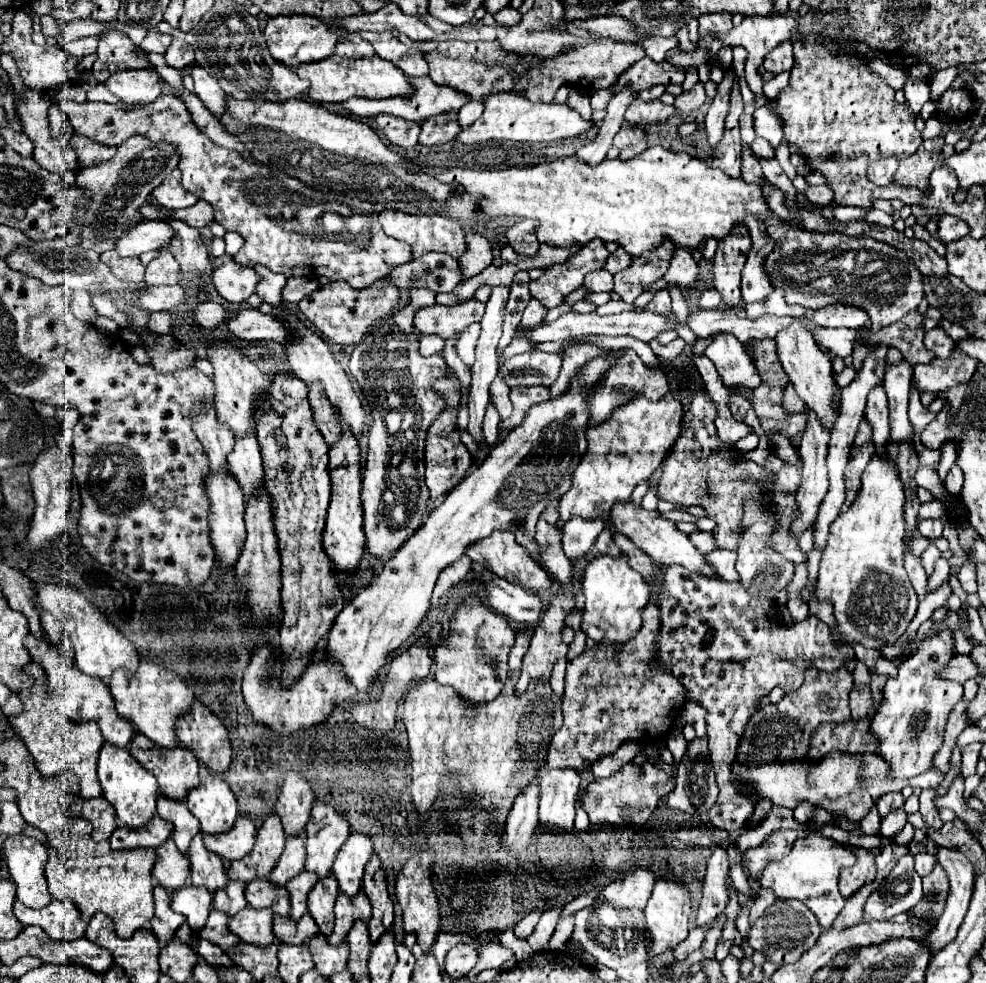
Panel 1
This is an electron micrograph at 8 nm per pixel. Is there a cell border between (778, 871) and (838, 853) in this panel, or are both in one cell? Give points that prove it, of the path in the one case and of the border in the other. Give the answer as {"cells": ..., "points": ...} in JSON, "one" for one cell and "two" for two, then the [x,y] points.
{"cells":"one","points":[[808,864]]}

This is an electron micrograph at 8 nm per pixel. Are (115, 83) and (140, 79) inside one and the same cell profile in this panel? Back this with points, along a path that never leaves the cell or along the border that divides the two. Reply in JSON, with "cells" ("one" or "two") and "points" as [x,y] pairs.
{"cells":"one","points":[[116,86]]}

